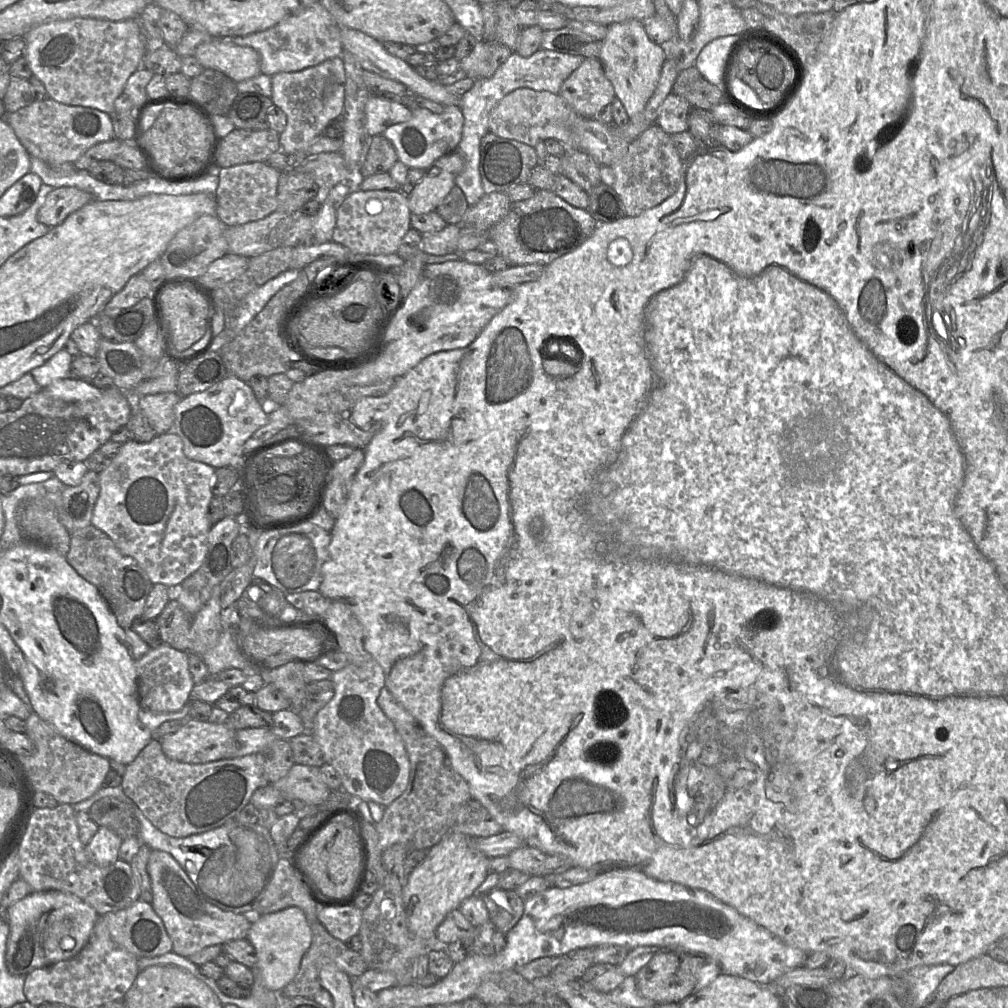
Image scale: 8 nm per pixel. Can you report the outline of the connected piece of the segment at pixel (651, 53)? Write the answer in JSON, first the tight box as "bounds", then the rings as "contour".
{"bounds":[599,20,665,119],"contour":[[[638,20],[609,25],[601,42],[599,59],[605,75],[612,83],[616,97],[625,107],[629,119],[632,119],[644,110],[657,87],[665,62],[664,49],[650,40],[643,22]]]}

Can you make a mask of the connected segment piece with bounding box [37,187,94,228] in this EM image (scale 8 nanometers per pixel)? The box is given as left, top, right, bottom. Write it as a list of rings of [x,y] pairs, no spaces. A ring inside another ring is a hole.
[[[76,187],[54,188],[39,209],[37,219],[50,228],[56,227],[93,199],[91,193]]]

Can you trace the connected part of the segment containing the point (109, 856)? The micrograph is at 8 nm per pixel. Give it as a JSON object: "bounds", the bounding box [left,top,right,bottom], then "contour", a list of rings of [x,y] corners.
{"bounds":[85,827,122,866],"contour":[[[99,827],[97,833],[85,846],[89,860],[97,866],[108,866],[119,859],[122,839],[112,830]]]}

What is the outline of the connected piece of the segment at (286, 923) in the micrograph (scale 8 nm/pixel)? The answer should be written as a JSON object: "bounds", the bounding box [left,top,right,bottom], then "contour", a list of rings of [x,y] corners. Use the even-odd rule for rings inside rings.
{"bounds":[247,907,312,992],"contour":[[[288,907],[261,915],[257,922],[251,924],[247,939],[257,954],[256,966],[250,969],[259,974],[267,989],[281,992],[297,975],[302,958],[311,946],[312,930],[300,908]]]}

